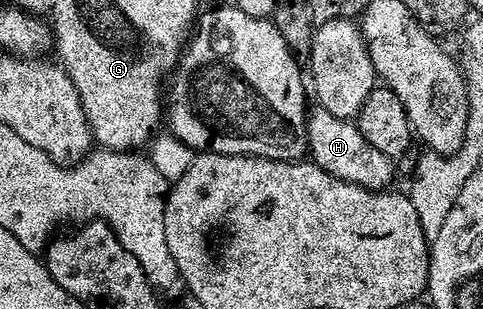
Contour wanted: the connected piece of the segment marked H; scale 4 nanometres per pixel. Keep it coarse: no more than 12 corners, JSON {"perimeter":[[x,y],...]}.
{"perimeter":[[308,113],[311,162],[371,191],[391,184],[393,160],[353,120]]}

